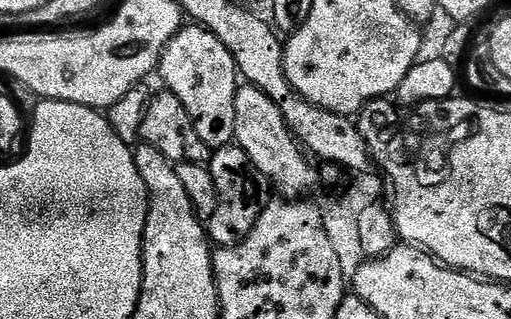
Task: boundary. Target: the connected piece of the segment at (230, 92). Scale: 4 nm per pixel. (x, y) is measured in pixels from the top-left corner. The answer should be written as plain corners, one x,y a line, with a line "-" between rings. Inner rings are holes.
197,24
183,25
178,34
166,46
166,51
162,53
160,63
160,75
164,81
165,89
171,90
176,96
180,96
180,104
188,112
188,116
194,122
196,136
208,144
211,151
219,150
221,146
229,146
234,142
236,132
236,92
240,85
240,75
238,65
234,63
234,58
224,48
224,44
210,30

